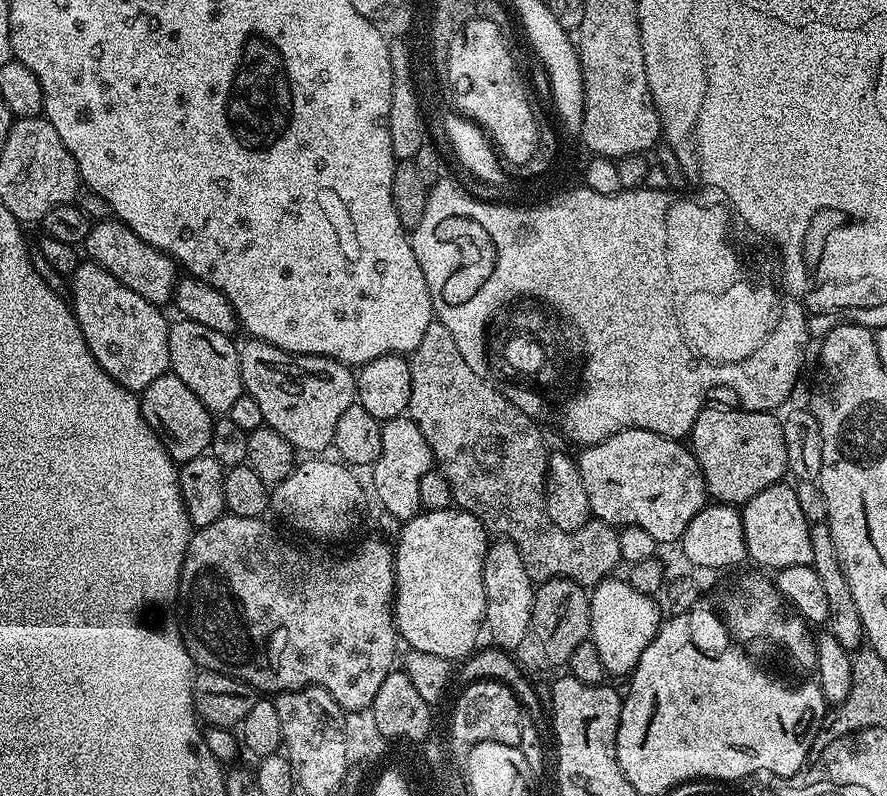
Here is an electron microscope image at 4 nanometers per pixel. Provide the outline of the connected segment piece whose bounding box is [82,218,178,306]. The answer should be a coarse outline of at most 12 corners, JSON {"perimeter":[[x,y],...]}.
{"perimeter":[[115,218],[93,223],[87,259],[150,303],[173,299],[178,265]]}

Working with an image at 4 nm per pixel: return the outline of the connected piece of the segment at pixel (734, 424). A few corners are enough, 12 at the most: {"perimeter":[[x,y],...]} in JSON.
{"perimeter":[[705,406],[690,447],[713,501],[788,472],[779,415]]}

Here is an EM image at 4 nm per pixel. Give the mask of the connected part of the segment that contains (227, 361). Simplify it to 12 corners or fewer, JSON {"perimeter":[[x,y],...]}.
{"perimeter":[[169,323],[170,370],[213,414],[245,395],[232,336]]}

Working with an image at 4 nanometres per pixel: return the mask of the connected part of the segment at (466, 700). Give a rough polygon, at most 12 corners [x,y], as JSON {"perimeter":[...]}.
{"perimeter":[[497,680],[465,685],[450,716],[460,762],[482,742],[517,745],[522,709]]}

